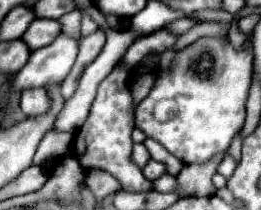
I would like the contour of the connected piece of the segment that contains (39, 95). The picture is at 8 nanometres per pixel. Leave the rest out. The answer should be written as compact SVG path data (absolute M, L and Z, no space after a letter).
M26 89L20 95L20 107L28 117L42 115L50 109L50 99L46 95L46 89Z

